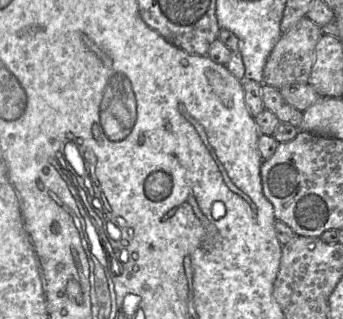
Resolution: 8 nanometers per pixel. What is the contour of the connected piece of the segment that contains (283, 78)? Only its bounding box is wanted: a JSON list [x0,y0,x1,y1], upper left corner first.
[263,16,321,89]

